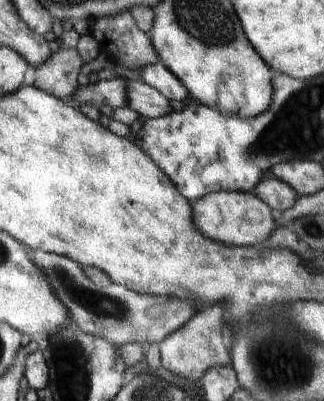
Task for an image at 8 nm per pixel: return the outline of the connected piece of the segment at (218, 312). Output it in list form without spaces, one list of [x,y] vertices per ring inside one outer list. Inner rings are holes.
[[[221,304],[196,312],[179,330],[160,342],[161,364],[184,379],[197,380],[212,366],[230,365],[230,356],[222,339],[225,310]]]

